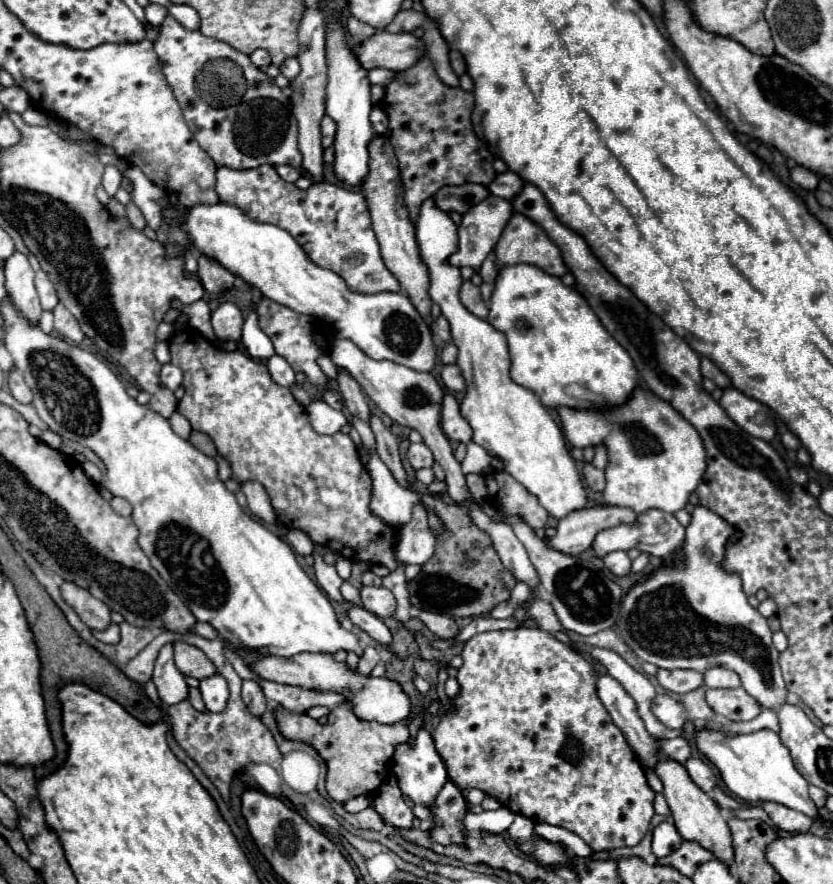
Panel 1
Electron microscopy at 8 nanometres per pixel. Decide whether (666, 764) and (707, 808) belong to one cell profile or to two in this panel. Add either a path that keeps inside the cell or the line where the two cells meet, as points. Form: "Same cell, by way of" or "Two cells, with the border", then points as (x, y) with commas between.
Same cell, by way of (690, 804)

